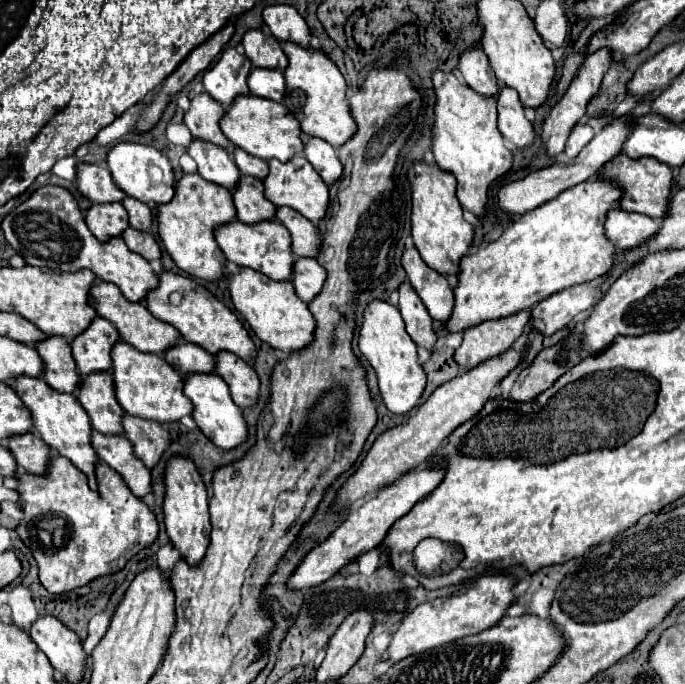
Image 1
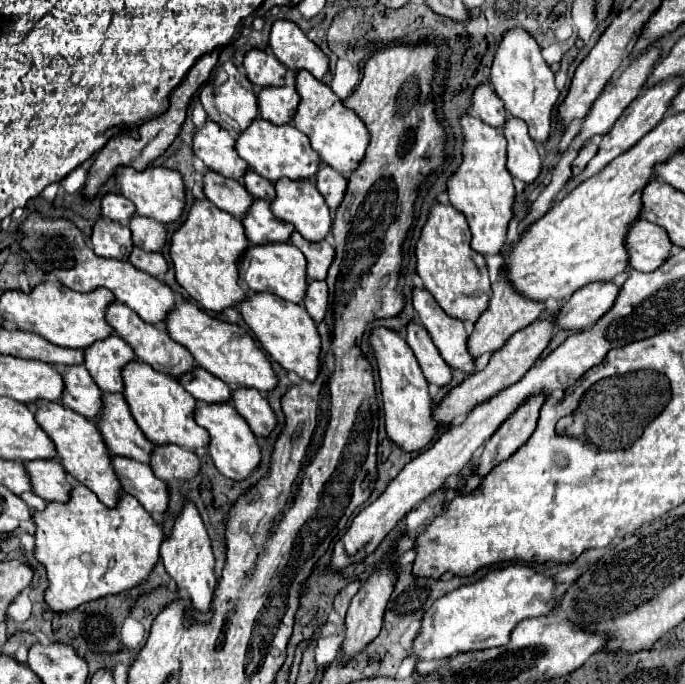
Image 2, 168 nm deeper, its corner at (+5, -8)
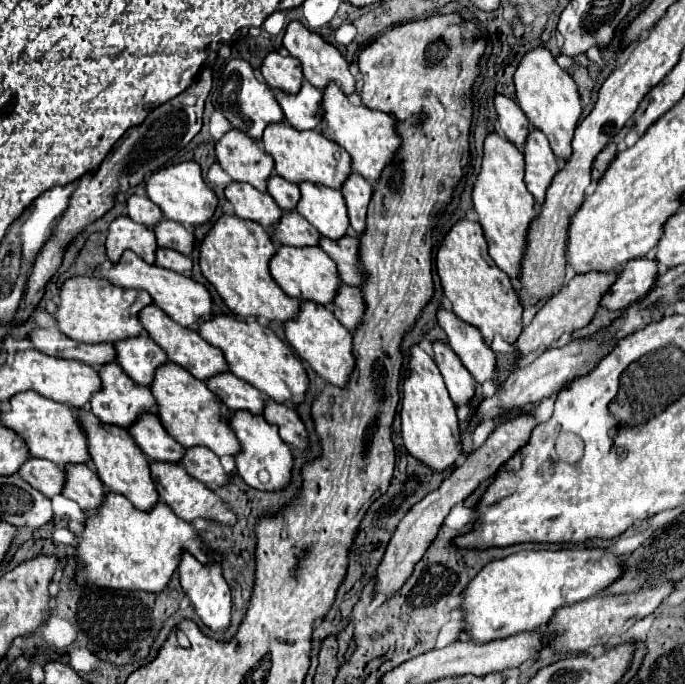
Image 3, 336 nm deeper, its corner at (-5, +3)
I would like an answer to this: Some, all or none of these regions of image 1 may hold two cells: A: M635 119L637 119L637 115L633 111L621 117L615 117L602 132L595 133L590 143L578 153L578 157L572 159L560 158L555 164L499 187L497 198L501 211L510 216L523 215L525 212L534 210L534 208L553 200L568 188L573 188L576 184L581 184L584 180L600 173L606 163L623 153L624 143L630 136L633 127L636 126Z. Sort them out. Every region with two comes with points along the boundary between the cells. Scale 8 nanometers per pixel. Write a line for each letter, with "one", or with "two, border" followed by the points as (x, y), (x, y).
A: one

